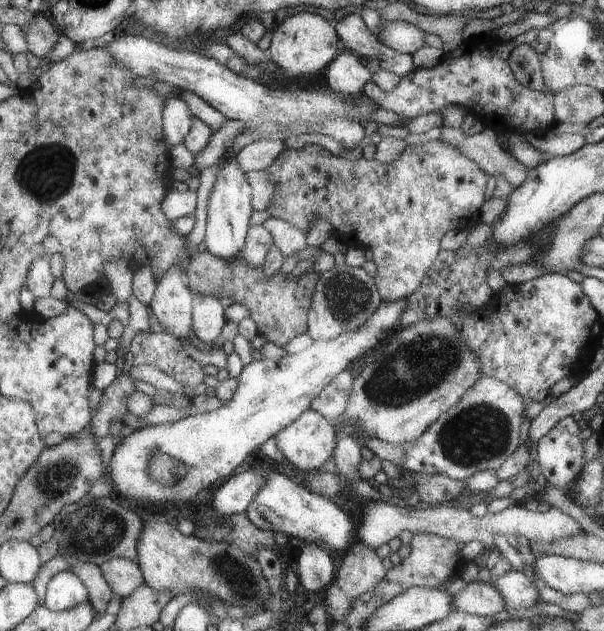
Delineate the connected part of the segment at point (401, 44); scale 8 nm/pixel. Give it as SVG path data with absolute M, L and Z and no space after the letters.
M383 21L378 39L398 53L413 54L425 45L425 33L414 24L405 21Z

